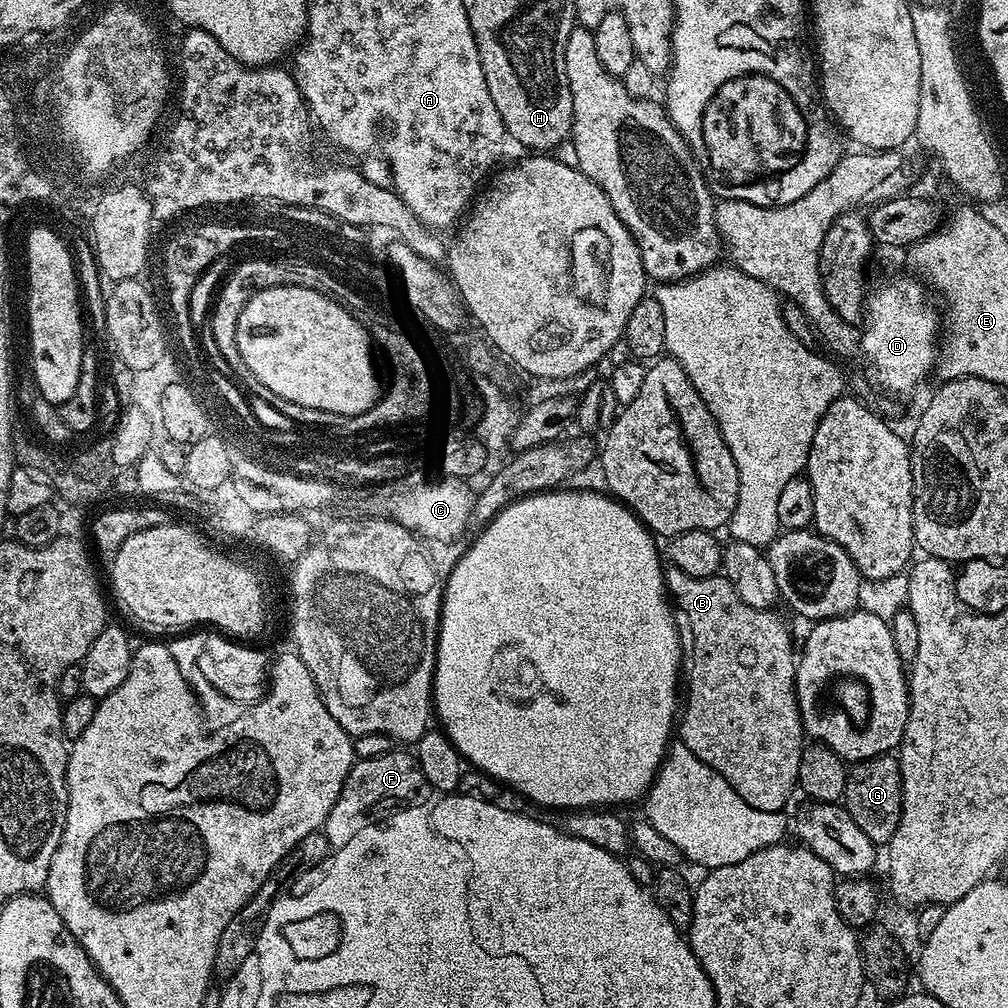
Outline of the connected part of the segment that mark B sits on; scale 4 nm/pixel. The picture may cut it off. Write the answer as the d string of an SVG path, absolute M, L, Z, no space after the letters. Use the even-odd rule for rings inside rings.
M669 567L666 572L666 591L674 605L676 626L680 629L682 676L686 681L686 688L688 684L688 709L685 712L683 709L682 719L678 724L679 739L698 759L706 762L706 766L710 766L718 774L722 774L722 778L726 778L726 782L730 782L730 786L734 786L734 794L738 794L738 798L742 798L742 802L754 806L754 810L784 812L787 809L788 799L792 796L792 791L795 793L798 788L798 766L806 747L806 733L796 697L796 665L798 660L794 652L792 656L792 636L788 633L787 626L780 621L779 611L746 606L746 602L742 602L742 598L738 598L736 587L733 586L732 581L725 578L723 574L694 578L682 570Z

